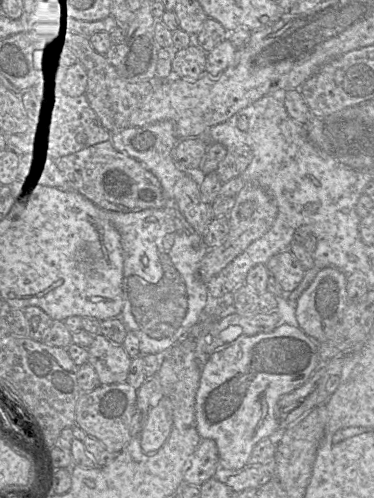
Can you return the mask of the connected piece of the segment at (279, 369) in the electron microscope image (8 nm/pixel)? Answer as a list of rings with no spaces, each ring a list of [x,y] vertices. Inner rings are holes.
[[[283,324],[271,332],[260,333],[252,336],[241,336],[226,345],[220,350],[211,354],[201,365],[201,375],[195,398],[195,420],[196,428],[202,439],[211,439],[216,443],[221,473],[229,474],[238,472],[250,465],[249,460],[254,447],[262,440],[269,437],[276,437],[281,433],[278,432],[277,406],[279,400],[285,394],[306,383],[320,365],[320,342],[308,336],[299,326]]]

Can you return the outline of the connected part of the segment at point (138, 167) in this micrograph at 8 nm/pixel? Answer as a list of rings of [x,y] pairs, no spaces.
[[[111,140],[58,158],[58,167],[70,182],[72,190],[69,191],[79,192],[104,211],[137,212],[150,208],[163,208],[173,204],[164,194],[158,178],[139,161],[116,150]]]

